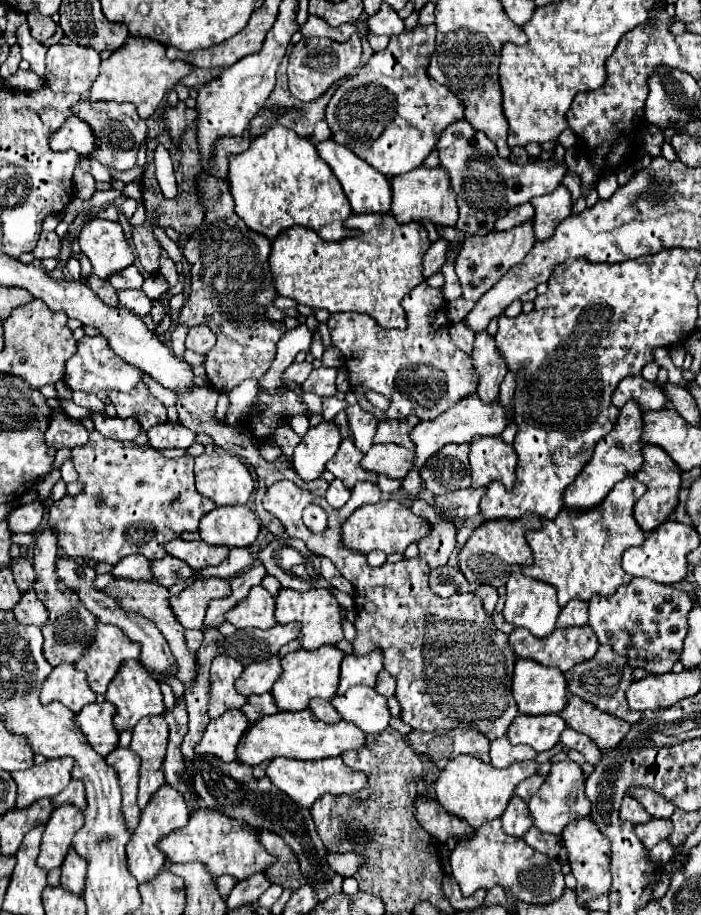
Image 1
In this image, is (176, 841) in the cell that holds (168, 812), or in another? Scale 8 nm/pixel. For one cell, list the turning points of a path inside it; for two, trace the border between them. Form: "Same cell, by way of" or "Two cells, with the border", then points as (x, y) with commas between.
Two cells, with the border (167, 864), (167, 857), (157, 848), (159, 840), (168, 836), (171, 832), (186, 826), (191, 812)

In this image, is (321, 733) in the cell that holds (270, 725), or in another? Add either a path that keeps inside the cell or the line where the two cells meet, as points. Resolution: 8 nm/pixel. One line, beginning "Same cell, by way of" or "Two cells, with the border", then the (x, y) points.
Same cell, by way of (301, 734)

